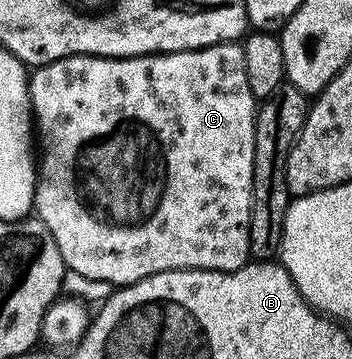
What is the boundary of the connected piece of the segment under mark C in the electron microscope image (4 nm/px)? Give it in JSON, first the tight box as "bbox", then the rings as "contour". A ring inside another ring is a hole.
{"bbox":[30,42,257,287],"contour":[[[222,42],[216,46],[206,46],[200,50],[186,50],[172,54],[145,54],[141,58],[92,58],[90,54],[80,54],[70,58],[62,58],[50,62],[47,66],[37,66],[30,71],[31,112],[33,125],[37,131],[37,146],[41,153],[37,158],[37,177],[35,180],[34,213],[39,221],[49,228],[53,240],[57,240],[57,248],[61,248],[64,267],[91,282],[112,282],[112,287],[132,286],[142,278],[153,276],[166,270],[240,270],[251,258],[251,197],[253,196],[253,172],[255,171],[255,115],[257,99],[249,92],[249,79],[245,77],[245,56],[242,45],[233,42]]]}

